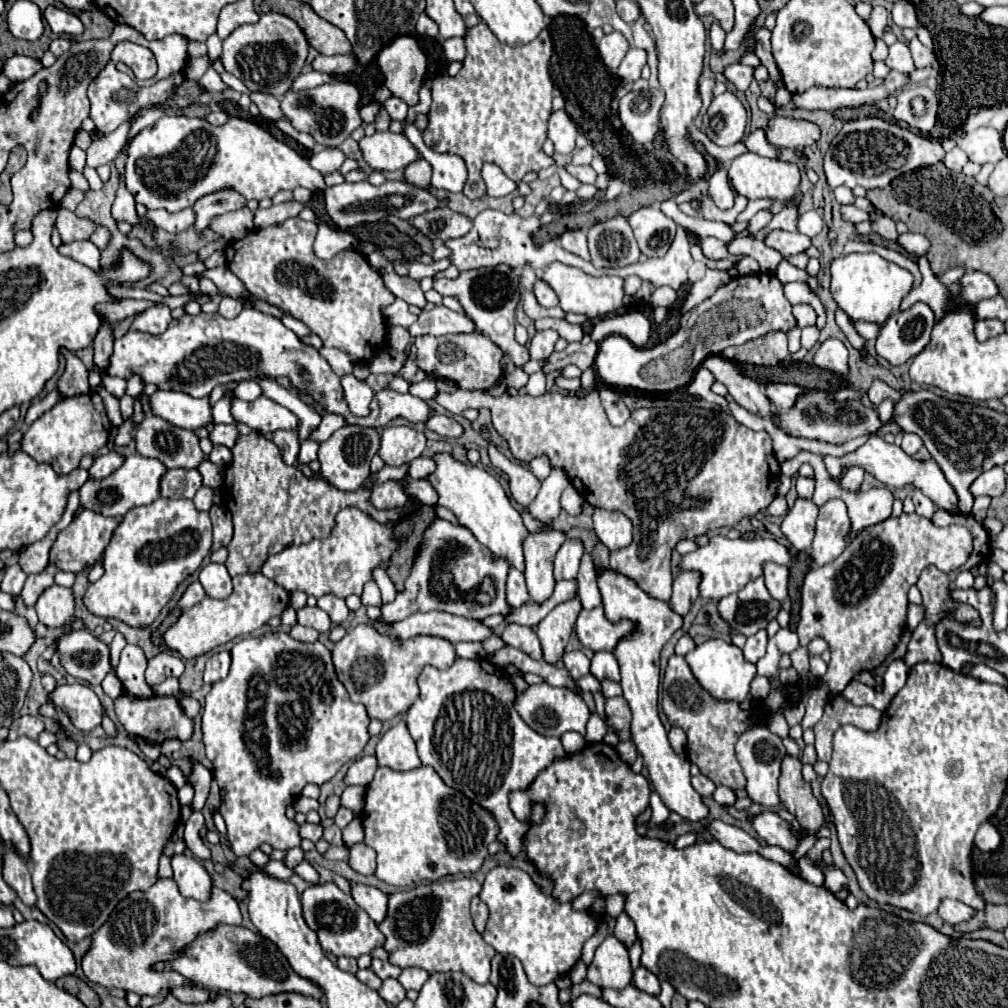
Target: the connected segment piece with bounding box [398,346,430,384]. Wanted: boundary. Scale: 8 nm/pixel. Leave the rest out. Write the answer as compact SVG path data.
M412 346L409 356L408 362L406 362L406 366L398 372L398 376L402 376L402 378L406 378L406 380L410 380L410 382L420 382L420 380L426 380L426 378L430 378L430 376L426 376L420 368L418 368L418 364L416 364L416 347Z

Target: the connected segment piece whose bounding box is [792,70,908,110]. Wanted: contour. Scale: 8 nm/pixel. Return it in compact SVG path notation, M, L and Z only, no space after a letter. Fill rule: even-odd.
M890 72L884 84L866 88L866 90L852 90L852 88L810 88L802 94L794 94L794 104L804 110L838 110L838 108L854 108L862 104L874 104L882 98L888 98L894 90L908 84L908 76L902 72Z

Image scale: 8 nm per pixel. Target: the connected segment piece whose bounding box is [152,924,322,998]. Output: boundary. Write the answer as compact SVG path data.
M218 924L216 928L198 934L178 958L168 962L156 962L152 970L174 970L188 978L192 984L206 990L224 990L224 992L242 992L250 998L262 998L278 992L302 992L312 998L320 998L322 990L310 980L300 978L282 956L278 946L266 940L260 934L250 932L244 926Z

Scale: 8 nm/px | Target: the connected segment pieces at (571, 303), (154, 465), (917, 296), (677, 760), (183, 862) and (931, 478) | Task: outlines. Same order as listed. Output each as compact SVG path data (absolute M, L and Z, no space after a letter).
M550 264L550 268L544 270L542 280L546 280L554 292L560 298L560 308L564 312L576 312L576 314L584 314L588 320L596 320L596 318L604 318L616 310L622 308L622 300L624 300L624 278L620 276L588 276L578 268L566 266L566 264Z
M140 454L126 456L124 464L100 482L86 482L80 488L80 504L84 508L94 508L94 512L104 516L124 516L130 508L150 504L160 498L160 478L166 474L166 466L156 458L146 458Z
M926 256L918 258L918 266L920 266L920 272L922 272L922 284L918 288L910 290L910 294L902 300L900 310L906 310L914 302L924 302L924 304L928 304L934 310L936 318L942 320L946 312L954 312L954 310L958 310L964 304L960 300L954 300L950 288L946 284L938 282L932 276L932 270L930 270L930 264L928 264Z
M604 570L604 572L600 572L598 586L602 592L606 616L610 620L618 622L622 618L628 618L638 624L636 632L616 646L614 656L616 656L616 660L620 664L620 672L622 672L620 684L624 690L624 698L628 700L628 704L632 708L632 728L630 728L632 740L636 742L636 748L642 754L644 766L648 768L648 774L650 774L650 782L652 782L654 790L660 794L662 802L670 810L678 812L686 820L700 822L708 816L708 808L704 806L702 796L690 784L688 758L678 756L672 750L666 730L658 718L658 706L656 706L658 684L660 684L660 662L658 662L660 650L670 640L670 636L682 628L682 618L674 616L674 612L670 612L670 606L666 602L646 596L646 592L642 592L632 580L626 580L626 576L614 576L614 572Z
M184 854L174 856L172 868L174 868L174 880L176 880L182 896L188 896L188 898L194 898L200 902L210 900L214 882L212 882L212 876L208 874L208 870L196 858L190 858Z
M872 434L868 436L868 440L858 446L854 452L848 452L844 456L826 456L826 470L830 472L830 476L840 476L844 468L852 468L852 466L860 466L862 470L870 472L876 480L880 480L886 486L904 486L910 484L912 488L920 488L928 498L934 500L936 506L948 510L948 504L956 504L956 496L954 490L950 488L948 480L944 478L942 470L938 468L938 464L934 460L930 462L918 462L914 458L910 458L900 446L896 444L888 444L882 440L882 436Z

